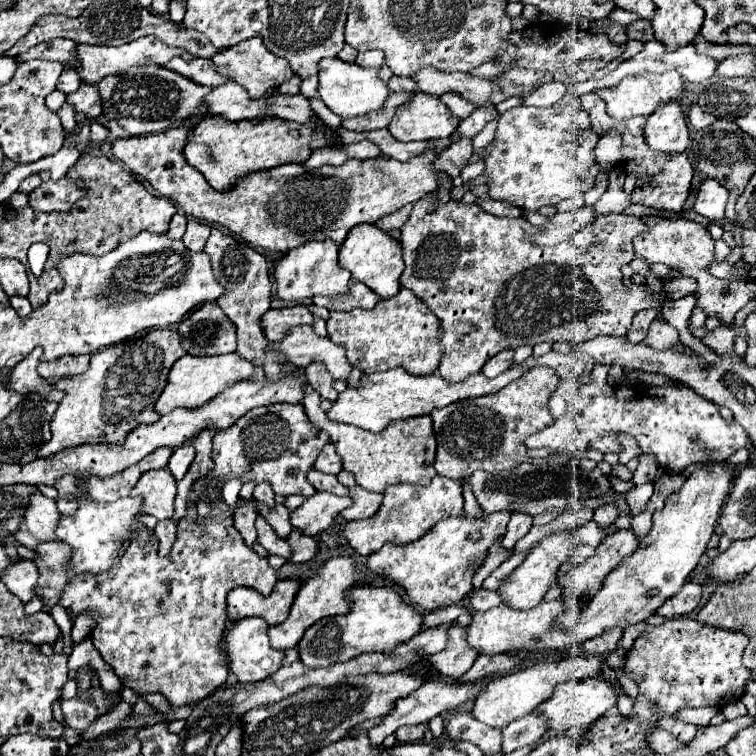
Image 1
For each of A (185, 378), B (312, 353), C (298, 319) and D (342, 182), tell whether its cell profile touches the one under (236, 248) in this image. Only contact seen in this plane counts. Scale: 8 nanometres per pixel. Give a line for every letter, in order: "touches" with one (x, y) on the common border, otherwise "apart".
A: touches (253, 362)
B: touches (277, 351)
C: touches (262, 326)
D: touches (250, 245)

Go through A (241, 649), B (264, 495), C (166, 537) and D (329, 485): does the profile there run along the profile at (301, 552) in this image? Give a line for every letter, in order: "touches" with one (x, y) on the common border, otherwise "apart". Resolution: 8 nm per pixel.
A: apart
B: apart
C: apart
D: apart

